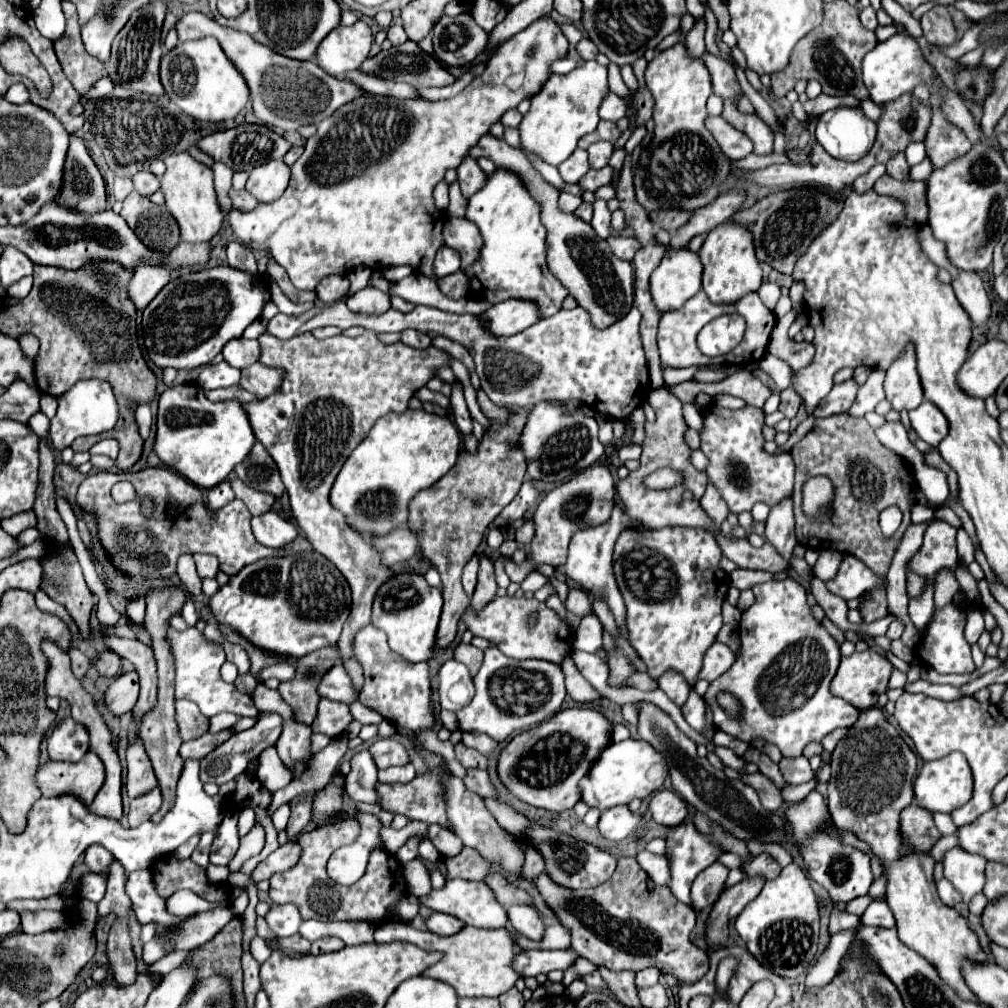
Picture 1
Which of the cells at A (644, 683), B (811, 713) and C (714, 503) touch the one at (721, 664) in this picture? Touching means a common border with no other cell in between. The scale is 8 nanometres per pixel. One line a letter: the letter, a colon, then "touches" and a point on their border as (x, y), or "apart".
A: apart
B: touches (725, 672)
C: touches (702, 659)

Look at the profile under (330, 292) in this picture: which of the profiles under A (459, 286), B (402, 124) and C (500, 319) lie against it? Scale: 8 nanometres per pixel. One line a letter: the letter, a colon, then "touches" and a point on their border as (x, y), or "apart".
A: apart
B: touches (328, 277)
C: apart

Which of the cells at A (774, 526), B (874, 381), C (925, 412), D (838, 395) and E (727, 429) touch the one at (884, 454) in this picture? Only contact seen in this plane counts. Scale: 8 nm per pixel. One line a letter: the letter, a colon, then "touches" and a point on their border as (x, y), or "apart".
A: touches (795, 519)
B: touches (854, 417)
C: apart
D: touches (832, 415)
E: touches (793, 473)

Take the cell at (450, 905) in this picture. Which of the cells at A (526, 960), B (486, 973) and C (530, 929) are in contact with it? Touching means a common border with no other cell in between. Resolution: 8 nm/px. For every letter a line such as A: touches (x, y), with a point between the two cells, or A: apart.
A: apart
B: touches (484, 927)
C: touches (507, 916)

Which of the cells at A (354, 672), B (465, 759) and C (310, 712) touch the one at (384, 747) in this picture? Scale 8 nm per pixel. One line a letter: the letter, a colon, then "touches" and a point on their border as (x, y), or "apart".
A: apart
B: apart
C: apart

